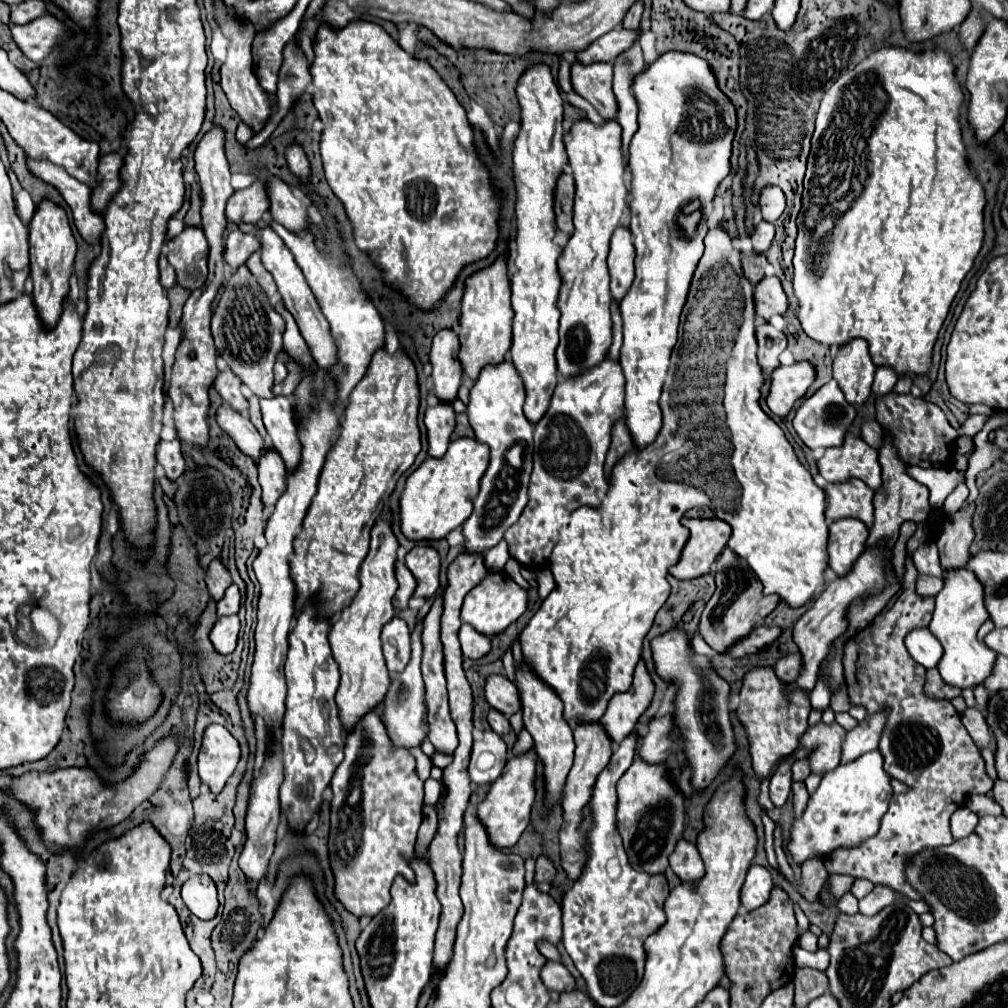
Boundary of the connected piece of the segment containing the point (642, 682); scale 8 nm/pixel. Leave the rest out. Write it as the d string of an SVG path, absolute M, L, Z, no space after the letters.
M640 659L634 671L632 689L616 693L610 699L608 709L600 719L600 723L604 725L606 733L614 743L620 743L634 729L638 717L650 705L652 695L654 695L654 681L646 669L644 659Z

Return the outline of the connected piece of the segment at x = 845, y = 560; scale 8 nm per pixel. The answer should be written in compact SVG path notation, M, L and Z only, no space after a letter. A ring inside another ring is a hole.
M858 519L834 521L830 525L830 535L826 545L828 567L838 577L844 577L852 569L860 553L864 551L866 539L868 539L868 529Z

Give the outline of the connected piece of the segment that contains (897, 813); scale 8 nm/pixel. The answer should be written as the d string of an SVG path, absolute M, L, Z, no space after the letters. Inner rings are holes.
M907 557L902 595L890 611L876 617L864 631L850 637L844 647L844 675L850 701L864 705L868 713L878 711L882 705L890 707L878 749L884 755L886 771L894 779L910 785L912 791L892 797L892 803L880 821L880 829L872 839L866 839L858 847L834 849L824 859L830 873L884 883L910 899L920 899L920 895L916 895L904 879L904 857L924 847L952 843L948 823L950 815L964 805L972 793L988 793L992 789L992 779L986 775L984 759L964 729L960 713L950 701L926 695L926 669L910 657L904 645L904 637L910 629L926 627L932 619L932 597L916 593L917 576L912 558Z

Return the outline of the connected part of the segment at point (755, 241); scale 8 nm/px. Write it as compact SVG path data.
M762 221L762 223L754 229L754 233L752 233L752 247L754 247L754 251L756 251L756 253L768 251L770 245L772 245L772 241L774 241L774 225Z

